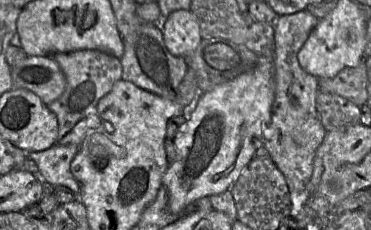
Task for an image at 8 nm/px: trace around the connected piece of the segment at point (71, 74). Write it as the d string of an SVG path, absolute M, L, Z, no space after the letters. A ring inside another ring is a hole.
M80 50L49 56L60 66L66 79L66 87L62 95L47 105L58 121L56 144L71 144L79 147L89 131L96 130L88 128L86 118L90 113L97 113L99 100L112 90L115 82L121 80L122 65L120 59L98 50Z

